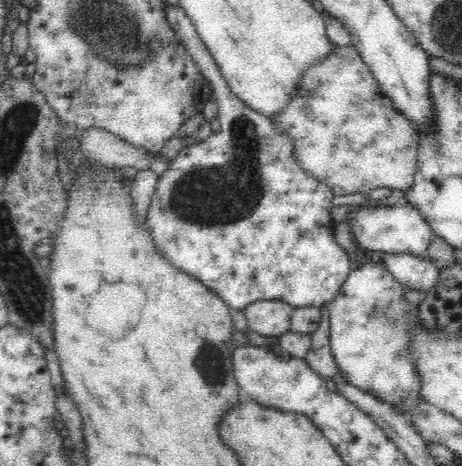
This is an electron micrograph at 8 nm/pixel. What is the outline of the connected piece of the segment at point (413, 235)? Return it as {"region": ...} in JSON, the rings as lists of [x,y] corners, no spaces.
{"region":[[[402,202],[396,205],[381,204],[376,207],[364,207],[352,211],[348,221],[355,243],[370,249],[385,253],[410,253],[426,257],[429,243],[433,236],[431,227],[413,205]]]}

